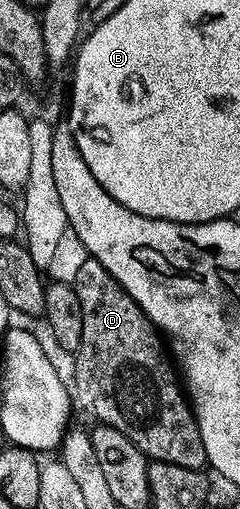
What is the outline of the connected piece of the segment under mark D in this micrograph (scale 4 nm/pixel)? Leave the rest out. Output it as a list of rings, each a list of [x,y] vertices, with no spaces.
[[[89,256],[85,264],[81,264],[81,272],[77,272],[73,285],[80,298],[81,316],[84,318],[84,330],[81,332],[81,342],[77,351],[78,405],[80,402],[85,409],[92,410],[99,417],[100,423],[117,428],[128,437],[142,442],[141,449],[148,459],[169,461],[191,471],[202,471],[208,465],[205,444],[201,444],[199,426],[185,397],[184,387],[177,377],[176,367],[169,361],[160,331],[155,329],[154,323],[147,318],[143,309],[96,258]]]

